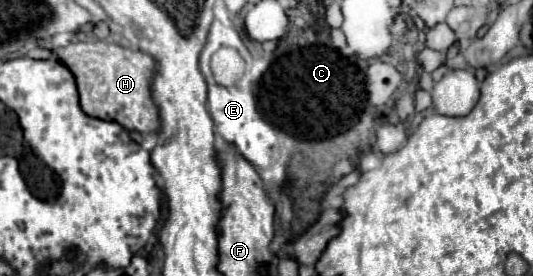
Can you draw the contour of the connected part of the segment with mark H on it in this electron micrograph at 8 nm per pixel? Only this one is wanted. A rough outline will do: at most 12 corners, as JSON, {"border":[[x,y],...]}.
{"border":[[103,40],[55,54],[85,114],[159,130],[149,54]]}

